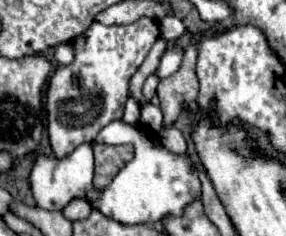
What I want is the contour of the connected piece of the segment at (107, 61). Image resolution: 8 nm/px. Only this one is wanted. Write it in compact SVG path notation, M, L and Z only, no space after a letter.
M140 18L124 26L92 22L82 36L76 36L76 40L70 42L74 48L74 62L58 66L46 90L48 138L56 158L64 158L76 146L92 142L106 124L122 118L122 110L128 100L128 82L158 36L158 22L152 18Z

